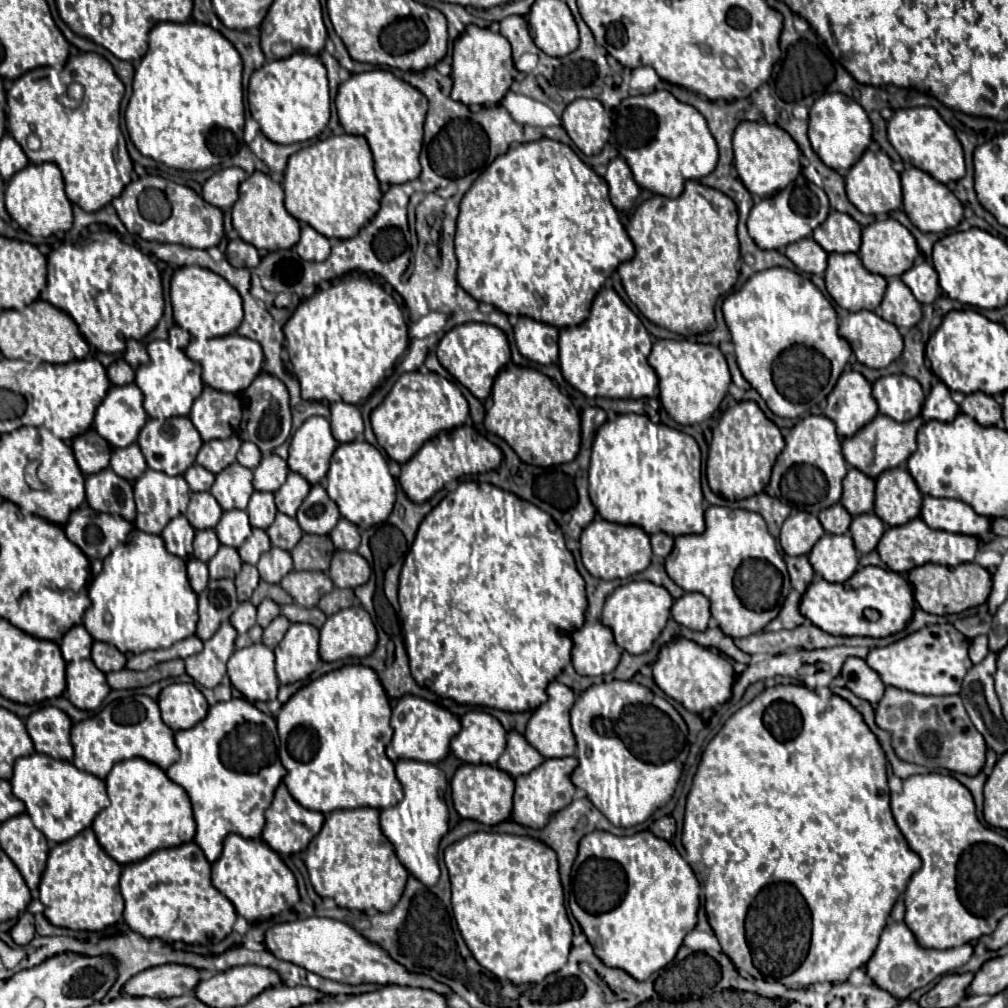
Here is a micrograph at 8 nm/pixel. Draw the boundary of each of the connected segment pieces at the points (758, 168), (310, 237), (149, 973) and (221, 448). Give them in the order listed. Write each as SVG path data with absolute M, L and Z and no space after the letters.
M742 121L734 131L734 167L740 181L752 195L772 197L800 175L800 149L796 141L778 125Z
M302 225L302 237L296 245L296 253L304 261L324 261L330 255L330 241L310 225Z
M162 965L146 969L134 975L122 985L122 995L132 997L178 997L194 991L200 981L200 973L194 967Z
M232 435L230 439L222 439L222 441L208 441L202 445L196 457L196 463L216 475L236 461L236 453L240 445L242 443L236 435Z

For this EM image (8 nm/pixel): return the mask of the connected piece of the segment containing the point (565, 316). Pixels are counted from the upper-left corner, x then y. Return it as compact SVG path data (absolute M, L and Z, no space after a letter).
M540 139L540 141L532 141L532 143L514 145L508 149L508 153L494 159L494 163L474 181L474 185L468 189L468 193L462 199L454 246L456 257L458 257L458 283L466 293L470 293L480 303L494 305L498 311L502 311L506 315L524 315L524 317L554 325L556 329L580 325L588 317L590 305L592 305L596 293L602 289L604 281L618 269L620 263L630 261L634 257L634 245L632 245L624 225L618 219L618 211L610 203L606 181L602 177L598 177L588 165L584 165L580 161L580 157L568 145L552 141L552 139Z

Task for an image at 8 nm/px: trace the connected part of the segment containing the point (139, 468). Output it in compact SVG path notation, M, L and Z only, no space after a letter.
M134 443L134 445L128 445L126 449L114 449L110 459L110 469L126 481L136 481L148 469L148 465L144 461L142 451Z

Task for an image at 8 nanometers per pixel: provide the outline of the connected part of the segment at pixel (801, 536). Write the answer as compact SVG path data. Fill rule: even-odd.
M796 511L782 525L780 545L786 555L792 555L792 557L808 555L814 543L822 535L824 535L824 527L820 525L818 517L806 511Z

